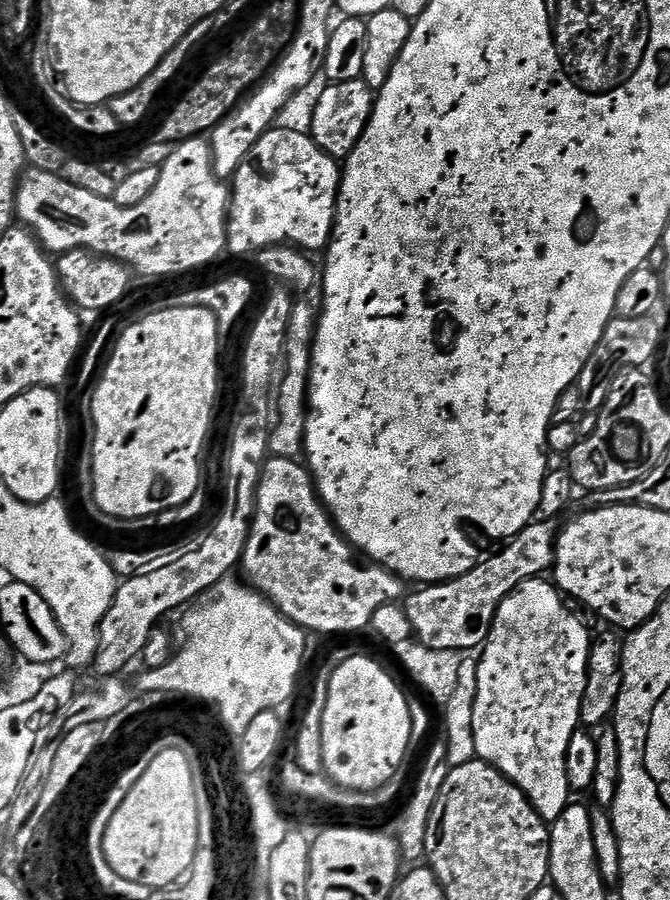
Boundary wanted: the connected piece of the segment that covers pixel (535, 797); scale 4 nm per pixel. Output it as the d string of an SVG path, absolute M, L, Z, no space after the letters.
M544 578L522 581L501 601L478 656L478 690L474 698L477 757L514 782L546 822L558 819L570 804L568 747L576 728L581 727L580 707L586 687L588 652L593 643L587 626L564 603L565 597L555 583Z

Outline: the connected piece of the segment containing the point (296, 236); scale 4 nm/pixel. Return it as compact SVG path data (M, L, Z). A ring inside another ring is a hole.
M273 126L254 142L250 154L242 158L242 162L236 170L236 175L230 181L230 199L228 201L228 242L226 245L229 253L236 256L255 254L261 248L272 247L275 244L291 245L303 250L305 253L313 254L319 250L327 249L332 239L332 227L336 224L336 195L340 193L340 178L342 175L341 165L330 154L326 154L318 145L312 141L311 135L307 131L299 132L296 128L280 128Z

